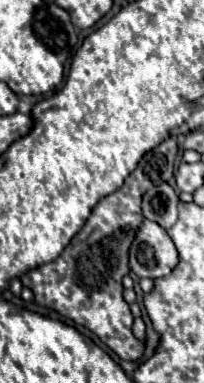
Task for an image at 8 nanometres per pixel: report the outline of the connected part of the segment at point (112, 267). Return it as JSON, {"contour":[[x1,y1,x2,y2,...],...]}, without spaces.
{"contour":[[166,139,162,141,156,149,152,149,150,153,144,155,144,159,138,163,136,171,126,179,126,185,122,185,116,193,100,199,96,203,96,207,92,209,88,221,84,223,84,227,80,229,80,233,70,241,70,245,60,253,58,259,54,259,52,263,46,263,46,265,40,265,32,271,28,271,26,275,20,277,22,285,32,289,34,293,34,301,42,307,48,307,48,309,54,309,58,311,62,317,66,319,72,319,76,325,82,325,86,327,88,331,92,331,94,335,98,335,98,339,108,345,120,359,126,359,126,361,136,361,140,359,142,355,142,341,138,341,132,333,132,313,130,313,130,307,128,303,124,301,122,293,124,293,124,287,122,287,122,277,130,273,130,265,128,265,128,251,130,251,130,245,136,237,136,231,138,227,142,225,144,217,142,217,142,195,152,187,152,185,158,185,162,181,170,181,172,179,172,171,174,171,174,161,176,161,176,155,178,155,178,145,174,139]]}

